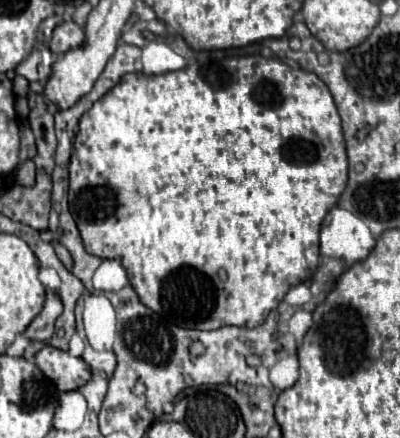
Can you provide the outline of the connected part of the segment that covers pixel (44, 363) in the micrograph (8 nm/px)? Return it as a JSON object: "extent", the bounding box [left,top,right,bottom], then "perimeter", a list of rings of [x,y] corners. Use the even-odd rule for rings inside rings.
{"extent":[36,345,90,391],"perimeter":[[[50,345],[36,353],[36,365],[56,385],[58,391],[74,391],[90,377],[88,365],[80,357],[72,357],[66,351]]]}

